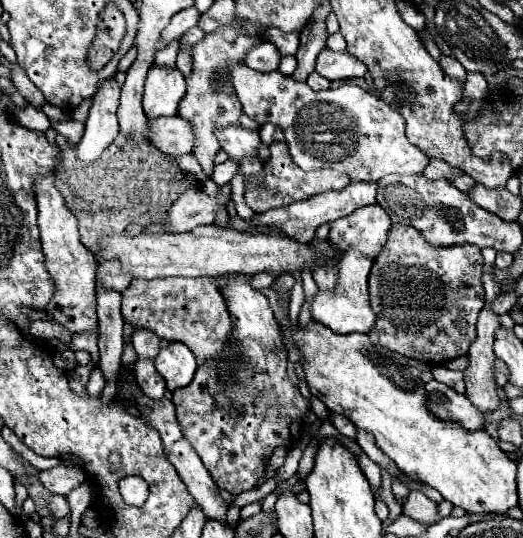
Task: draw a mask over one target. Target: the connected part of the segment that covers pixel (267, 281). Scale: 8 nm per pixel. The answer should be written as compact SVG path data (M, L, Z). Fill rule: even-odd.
M263 272L261 274L256 274L252 277L248 277L248 281L256 289L271 288L277 278L278 276Z

